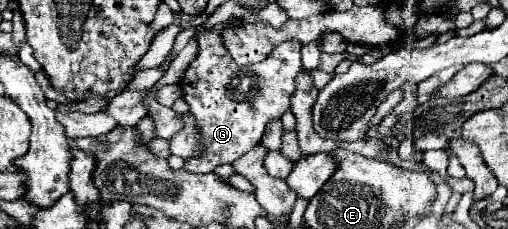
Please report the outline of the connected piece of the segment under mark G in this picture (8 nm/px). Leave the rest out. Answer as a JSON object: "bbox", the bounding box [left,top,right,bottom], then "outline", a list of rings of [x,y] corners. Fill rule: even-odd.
{"bbox":[180,24,304,174],"outline":[[[222,24],[204,32],[198,38],[198,54],[188,66],[180,88],[184,100],[190,106],[190,114],[196,118],[196,134],[202,144],[198,156],[186,158],[186,168],[196,174],[212,172],[218,164],[232,164],[248,150],[260,144],[266,124],[272,118],[280,118],[288,108],[296,90],[296,76],[304,72],[300,58],[300,42],[284,42],[272,50],[260,64],[238,66],[232,62],[224,44],[220,44]]]}

